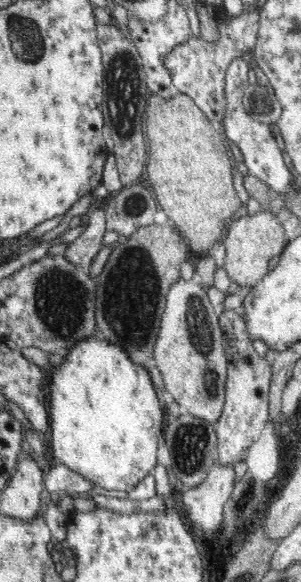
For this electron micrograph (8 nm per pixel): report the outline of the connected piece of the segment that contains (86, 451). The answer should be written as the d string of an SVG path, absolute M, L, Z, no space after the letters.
M93 334L67 348L65 362L53 369L47 397L49 412L48 451L61 465L84 476L103 490L131 491L152 474L158 462L157 444L163 434L163 410L149 380L149 372L135 365L116 344Z

